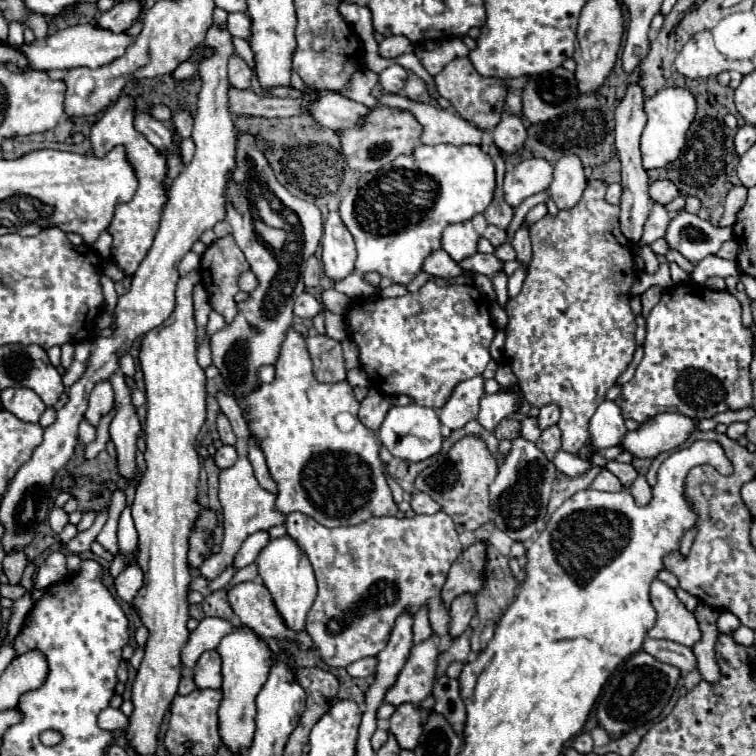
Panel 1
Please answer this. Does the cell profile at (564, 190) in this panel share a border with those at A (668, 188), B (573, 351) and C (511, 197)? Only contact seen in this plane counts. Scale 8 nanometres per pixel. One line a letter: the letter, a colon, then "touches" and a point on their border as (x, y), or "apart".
A: apart
B: touches (579, 200)
C: touches (552, 177)

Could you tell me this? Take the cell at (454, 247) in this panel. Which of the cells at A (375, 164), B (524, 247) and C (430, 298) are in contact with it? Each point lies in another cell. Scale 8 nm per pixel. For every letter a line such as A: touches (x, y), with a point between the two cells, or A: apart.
A: apart
B: apart
C: apart

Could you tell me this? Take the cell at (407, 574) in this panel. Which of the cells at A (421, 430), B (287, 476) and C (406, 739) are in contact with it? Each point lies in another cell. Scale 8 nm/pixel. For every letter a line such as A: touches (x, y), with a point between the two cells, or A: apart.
A: apart
B: touches (337, 526)
C: apart

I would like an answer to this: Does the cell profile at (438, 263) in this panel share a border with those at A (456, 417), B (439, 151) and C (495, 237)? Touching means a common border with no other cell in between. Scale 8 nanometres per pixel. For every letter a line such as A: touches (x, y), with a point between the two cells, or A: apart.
A: apart
B: touches (427, 256)
C: apart

